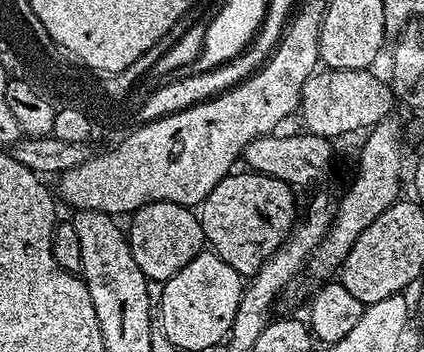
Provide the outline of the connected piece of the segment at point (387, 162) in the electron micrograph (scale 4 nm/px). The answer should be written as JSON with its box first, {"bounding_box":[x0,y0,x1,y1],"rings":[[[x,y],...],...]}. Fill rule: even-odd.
{"bounding_box":[306,117,404,281],"rings":[[[392,117],[386,118],[365,136],[367,139],[360,153],[356,177],[339,203],[338,209],[336,205],[330,229],[311,253],[310,260],[306,264],[307,270],[310,269],[313,277],[320,279],[319,281],[329,280],[341,268],[361,231],[370,227],[372,221],[393,205],[401,194],[399,191],[404,147],[402,129],[394,120]]]}

